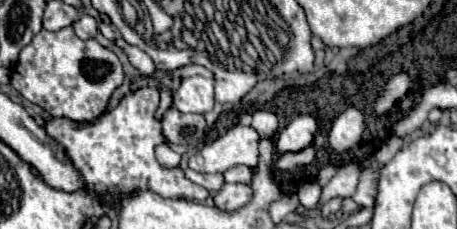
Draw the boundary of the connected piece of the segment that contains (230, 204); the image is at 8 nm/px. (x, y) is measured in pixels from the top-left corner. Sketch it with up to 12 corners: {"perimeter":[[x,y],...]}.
{"perimeter":[[224,184],[214,196],[220,210],[238,210],[252,200],[252,184]]}

